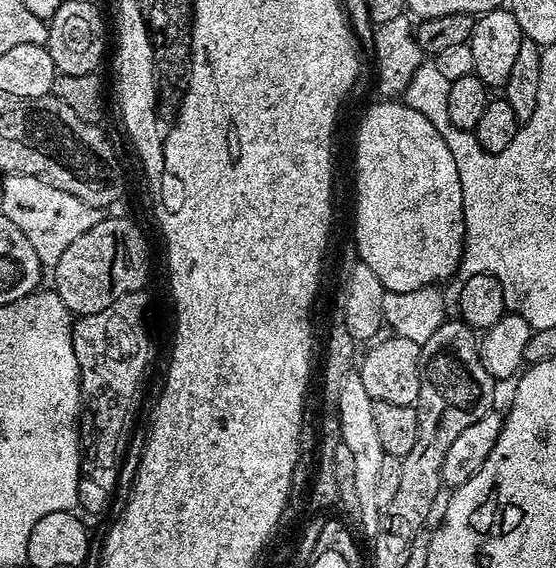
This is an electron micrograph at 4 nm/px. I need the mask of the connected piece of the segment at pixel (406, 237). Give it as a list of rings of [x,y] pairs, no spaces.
[[[401,99],[378,101],[378,105],[371,106],[362,115],[357,125],[357,146],[353,149],[353,165],[357,168],[357,206],[353,209],[356,256],[379,275],[379,283],[391,293],[448,282],[456,274],[461,252],[465,250],[463,187],[459,187],[455,158],[427,115],[415,111]]]

